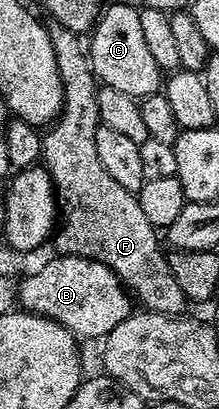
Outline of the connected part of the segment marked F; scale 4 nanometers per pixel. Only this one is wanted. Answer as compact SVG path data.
M59 25L50 30L50 39L62 81L62 113L42 134L42 162L54 182L61 218L52 246L54 242L59 255L74 254L107 266L130 291L137 305L139 302L139 307L152 313L181 315L188 303L184 292L180 292L180 284L176 284L169 257L162 255L158 247L159 231L144 216L137 193L116 184L104 164L100 164L96 152L100 86L90 68L83 39Z

